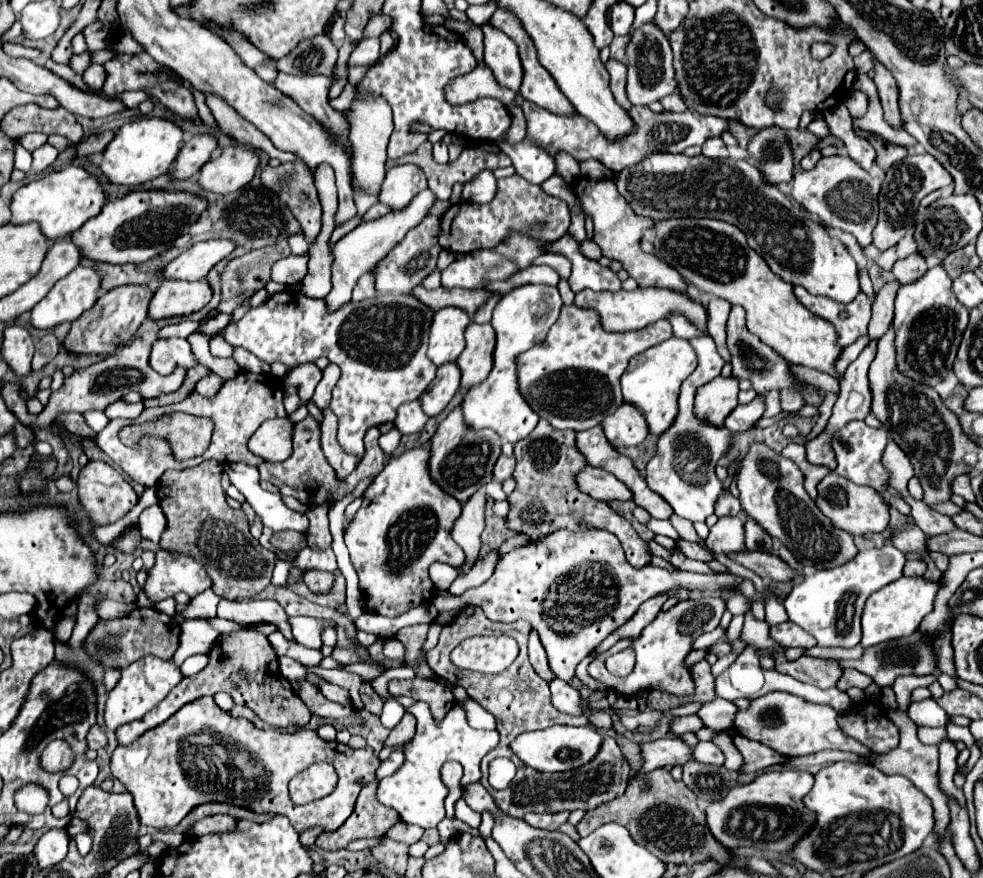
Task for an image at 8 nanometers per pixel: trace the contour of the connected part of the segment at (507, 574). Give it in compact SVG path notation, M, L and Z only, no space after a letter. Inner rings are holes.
M556 530L502 556L494 574L482 586L470 588L462 596L452 596L448 590L434 592L432 604L438 612L458 612L458 608L474 604L496 622L528 620L540 634L554 676L570 682L580 660L584 660L612 630L628 622L644 600L670 590L674 584L702 594L718 594L722 588L738 586L740 578L732 574L706 576L682 570L668 572L652 564L632 568L620 542L608 530Z

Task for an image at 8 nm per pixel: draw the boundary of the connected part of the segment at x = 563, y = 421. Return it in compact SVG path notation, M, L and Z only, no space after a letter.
M564 306L560 318L550 328L546 340L516 358L520 392L532 410L558 430L588 430L622 404L620 376L634 354L644 352L672 336L668 320L648 324L642 330L612 334L602 330L594 310Z

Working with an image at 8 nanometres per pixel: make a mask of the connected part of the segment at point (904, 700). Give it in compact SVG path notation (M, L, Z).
M934 674L928 676L898 676L896 682L892 684L892 690L896 692L896 700L898 700L898 708L904 708L910 704L910 692L918 686L930 686L934 684L938 678Z

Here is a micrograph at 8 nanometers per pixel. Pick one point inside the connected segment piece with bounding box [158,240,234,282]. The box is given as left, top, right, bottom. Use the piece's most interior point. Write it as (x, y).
(194, 264)

